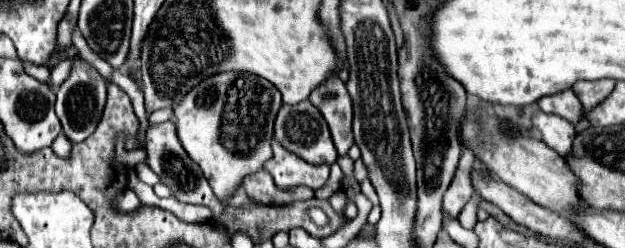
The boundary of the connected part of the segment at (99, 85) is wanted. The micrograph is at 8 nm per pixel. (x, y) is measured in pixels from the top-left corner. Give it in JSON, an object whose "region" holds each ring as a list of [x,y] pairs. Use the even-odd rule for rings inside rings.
{"region":[[[78,55],[72,61],[74,61],[72,63],[72,75],[68,75],[68,79],[56,91],[56,115],[62,123],[64,135],[72,143],[80,143],[80,141],[88,139],[96,131],[96,125],[100,123],[104,103],[106,103],[108,81],[90,63],[82,61]]]}

